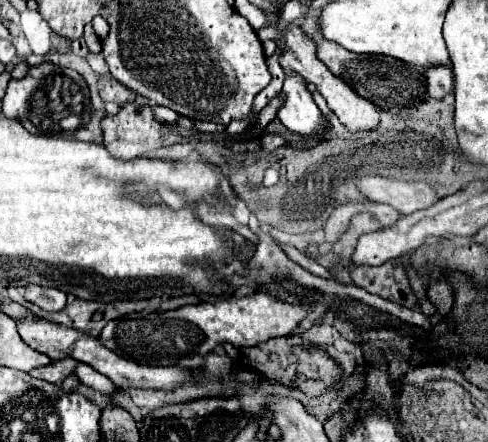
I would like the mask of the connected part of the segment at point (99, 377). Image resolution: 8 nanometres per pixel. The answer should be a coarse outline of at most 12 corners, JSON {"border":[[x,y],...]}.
{"border":[[79,364],[75,374],[85,386],[101,394],[113,394],[117,388],[107,376],[87,364]]}

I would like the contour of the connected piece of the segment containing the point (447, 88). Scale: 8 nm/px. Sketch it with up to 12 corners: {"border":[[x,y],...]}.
{"border":[[451,68],[427,70],[429,96],[453,102]]}

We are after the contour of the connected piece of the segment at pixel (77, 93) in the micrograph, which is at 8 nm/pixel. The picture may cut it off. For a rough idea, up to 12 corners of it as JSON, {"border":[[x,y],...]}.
{"border":[[45,62],[9,82],[3,114],[35,136],[69,136],[85,110],[79,72]]}

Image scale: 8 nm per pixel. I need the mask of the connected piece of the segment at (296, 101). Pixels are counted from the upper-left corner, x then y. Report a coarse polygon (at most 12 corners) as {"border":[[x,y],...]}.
{"border":[[285,76],[287,104],[281,124],[293,134],[313,138],[325,118],[301,76]]}

